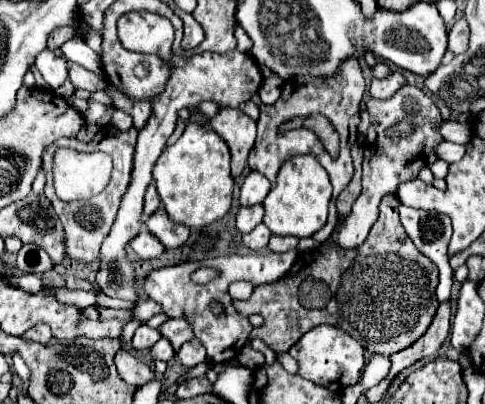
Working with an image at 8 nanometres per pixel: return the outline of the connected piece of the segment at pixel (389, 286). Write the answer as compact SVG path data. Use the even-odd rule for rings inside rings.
M386 195L382 198L379 204L381 215L375 221L367 241L359 249L345 251L345 249L331 245L331 247L323 247L319 251L301 253L297 257L297 263L293 265L293 269L289 271L289 275L281 277L277 283L255 287L253 295L247 301L233 299L233 307L243 317L257 313L265 319L265 323L261 327L251 331L251 339L259 337L275 353L285 353L309 329L327 323L327 325L335 325L335 327L341 327L343 331L347 331L371 355L379 353L379 355L389 357L389 355L413 345L419 337L423 337L423 333L431 325L435 311L439 307L437 295L433 293L437 289L435 267L433 265L429 267L429 259L423 253L419 253L415 249L413 241L407 237L401 221L399 221L399 205L401 205L401 201L397 199L397 195ZM323 283L325 283L325 289L331 293L325 305L323 305Z

